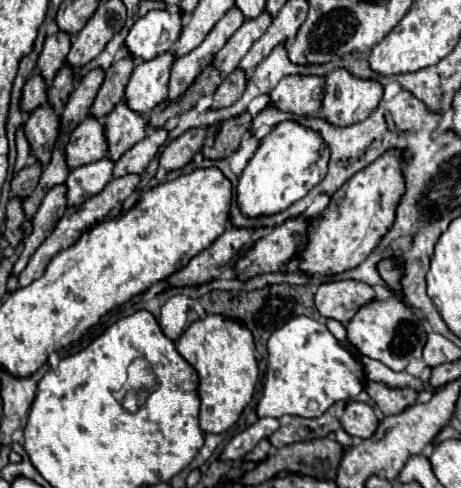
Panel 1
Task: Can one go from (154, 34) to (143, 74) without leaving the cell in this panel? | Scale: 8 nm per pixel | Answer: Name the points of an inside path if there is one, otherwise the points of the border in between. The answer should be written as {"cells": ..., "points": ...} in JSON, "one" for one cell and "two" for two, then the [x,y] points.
{"cells":"two","points":[[137,62],[139,60],[152,60],[153,58],[159,56],[159,54],[163,54],[163,52],[167,52],[167,50],[170,50],[174,47]]}

